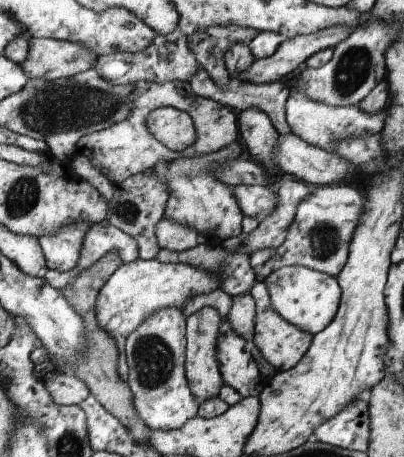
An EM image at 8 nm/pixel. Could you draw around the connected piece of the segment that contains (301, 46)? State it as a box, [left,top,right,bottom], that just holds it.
[233,26,353,84]

